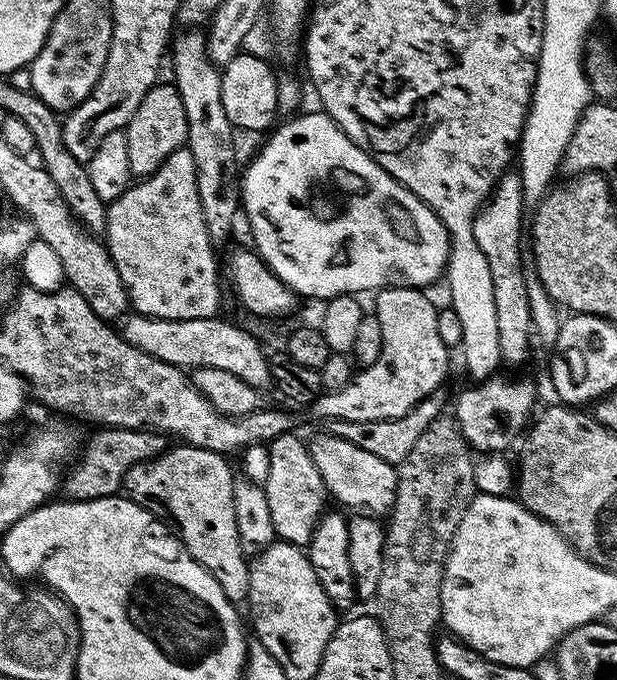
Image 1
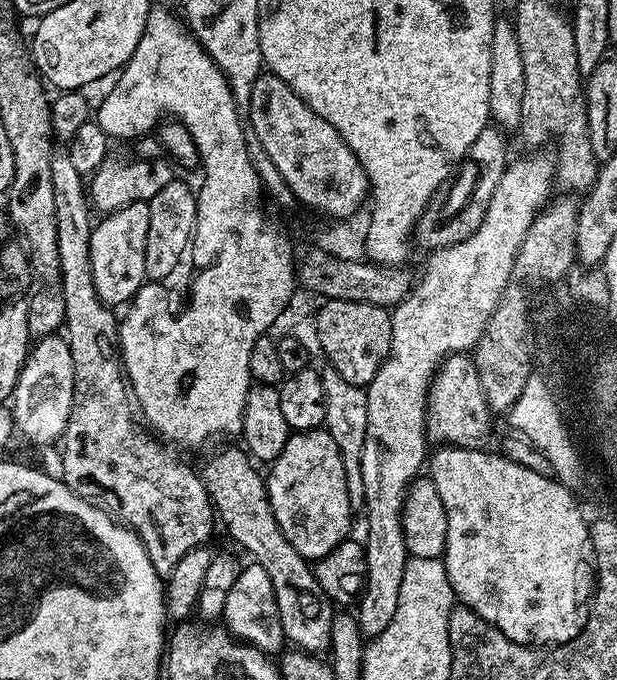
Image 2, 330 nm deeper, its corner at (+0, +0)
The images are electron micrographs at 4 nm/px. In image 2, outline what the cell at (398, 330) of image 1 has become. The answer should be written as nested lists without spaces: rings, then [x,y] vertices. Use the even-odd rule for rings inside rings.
[[[453,354],[436,370],[428,387],[428,410],[424,413],[424,430],[436,446],[483,449],[492,432],[494,413],[488,406],[484,384],[478,378],[476,361],[468,354]]]

